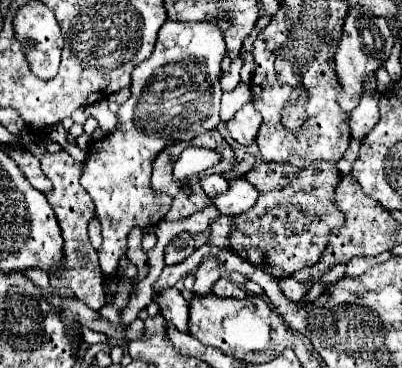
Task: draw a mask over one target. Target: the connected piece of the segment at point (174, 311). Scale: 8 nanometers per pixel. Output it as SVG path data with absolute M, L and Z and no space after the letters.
M168 287L154 295L154 303L160 307L164 319L172 321L178 331L188 331L188 301L176 287Z

